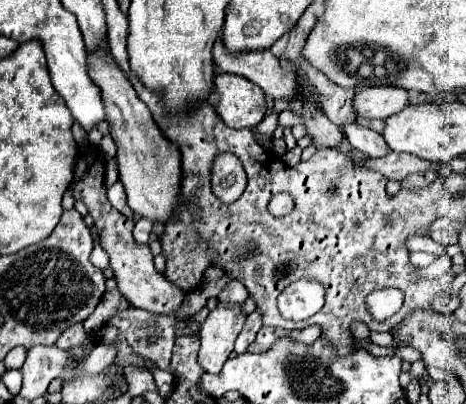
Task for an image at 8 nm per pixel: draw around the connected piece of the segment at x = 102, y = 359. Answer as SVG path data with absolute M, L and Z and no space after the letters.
M98 343L96 351L92 351L92 355L86 357L84 369L88 373L100 373L108 365L112 365L114 359L116 359L116 345L114 343Z

